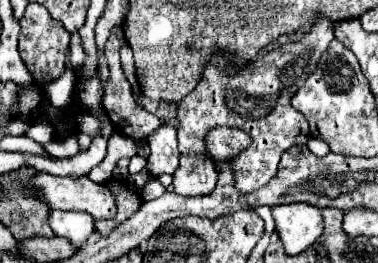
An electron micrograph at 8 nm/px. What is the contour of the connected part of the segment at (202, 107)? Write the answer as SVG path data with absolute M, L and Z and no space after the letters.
M315 16L309 32L301 40L283 44L281 50L271 50L267 56L245 64L243 68L229 68L223 62L223 56L215 54L197 88L177 104L179 152L205 154L205 134L211 128L241 128L251 134L253 144L231 162L235 170L235 186L241 192L253 192L265 186L277 174L281 154L287 148L305 144L311 138L307 120L291 106L291 96L295 96L307 76L315 72L321 54L333 38L333 22L325 16Z

